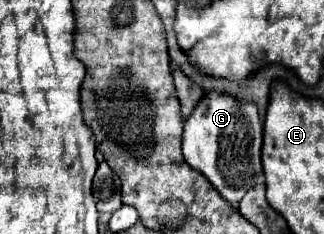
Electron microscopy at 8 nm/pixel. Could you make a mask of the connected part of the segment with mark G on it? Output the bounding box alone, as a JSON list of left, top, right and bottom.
[183,92,261,204]

